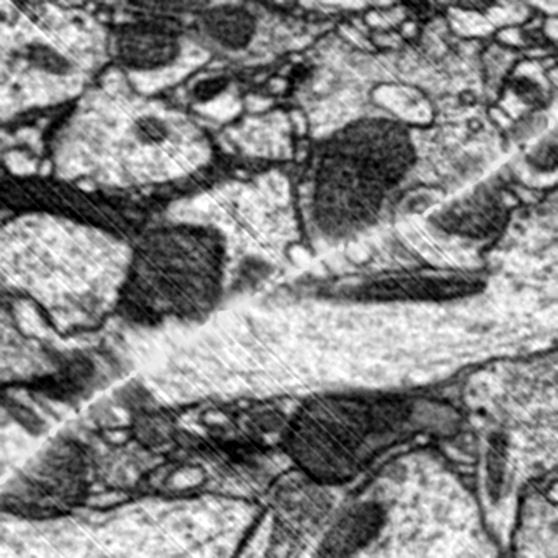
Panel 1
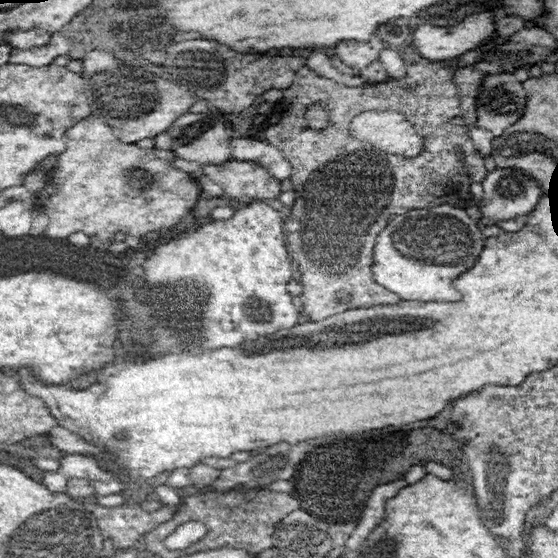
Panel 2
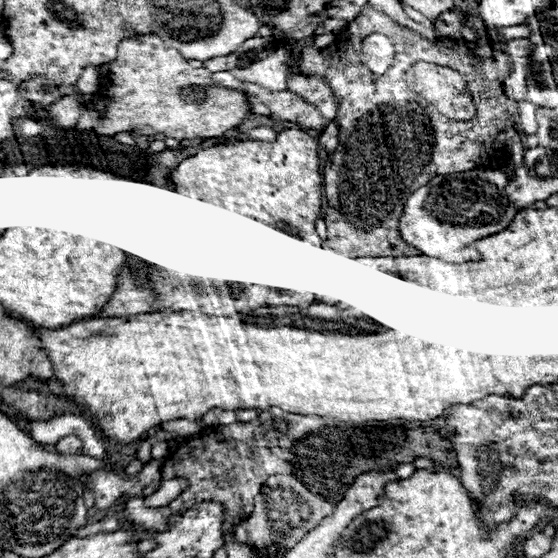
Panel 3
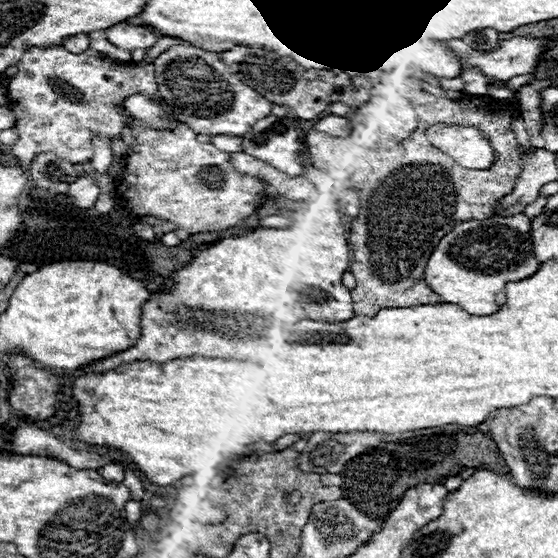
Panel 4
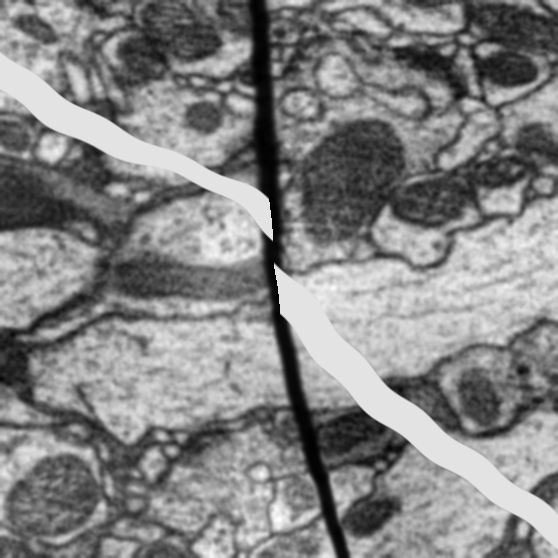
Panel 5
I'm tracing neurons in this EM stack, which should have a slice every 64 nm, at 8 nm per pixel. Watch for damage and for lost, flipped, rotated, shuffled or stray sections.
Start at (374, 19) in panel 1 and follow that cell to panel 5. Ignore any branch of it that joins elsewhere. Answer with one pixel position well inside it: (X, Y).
(368, 22)

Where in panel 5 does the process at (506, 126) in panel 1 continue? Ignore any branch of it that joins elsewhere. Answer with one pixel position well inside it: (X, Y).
(483, 124)

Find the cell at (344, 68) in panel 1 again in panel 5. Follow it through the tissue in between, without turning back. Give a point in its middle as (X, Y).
(358, 153)

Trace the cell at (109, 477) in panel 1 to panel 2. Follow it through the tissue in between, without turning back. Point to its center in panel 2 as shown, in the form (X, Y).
(124, 526)

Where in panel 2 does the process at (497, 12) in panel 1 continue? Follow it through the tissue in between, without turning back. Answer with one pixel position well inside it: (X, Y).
(440, 44)

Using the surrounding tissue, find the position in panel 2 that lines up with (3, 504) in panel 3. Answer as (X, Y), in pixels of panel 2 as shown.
(24, 547)

